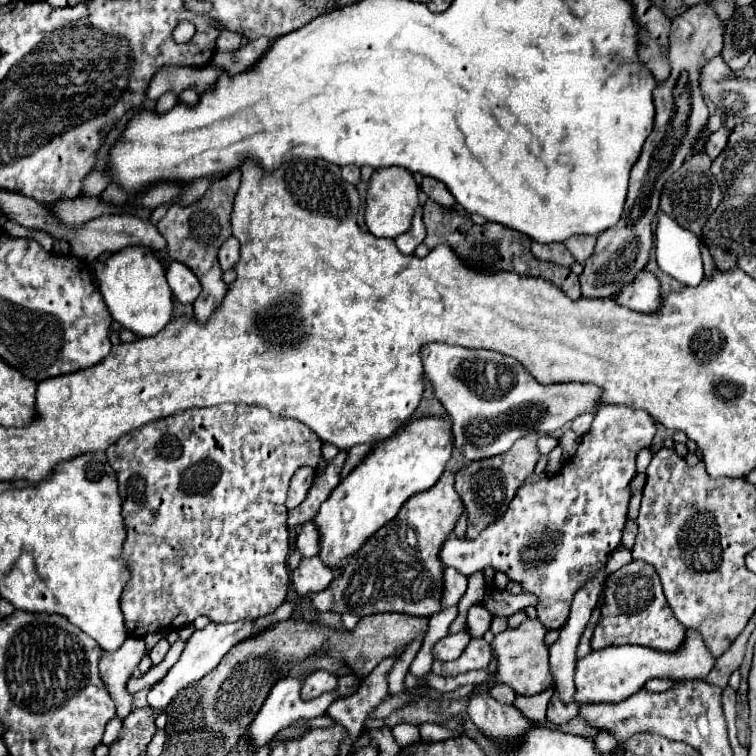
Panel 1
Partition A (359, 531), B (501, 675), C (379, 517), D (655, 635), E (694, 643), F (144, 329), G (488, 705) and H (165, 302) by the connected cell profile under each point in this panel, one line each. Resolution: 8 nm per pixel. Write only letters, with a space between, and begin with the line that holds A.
A C
B
D
E
F H
G

